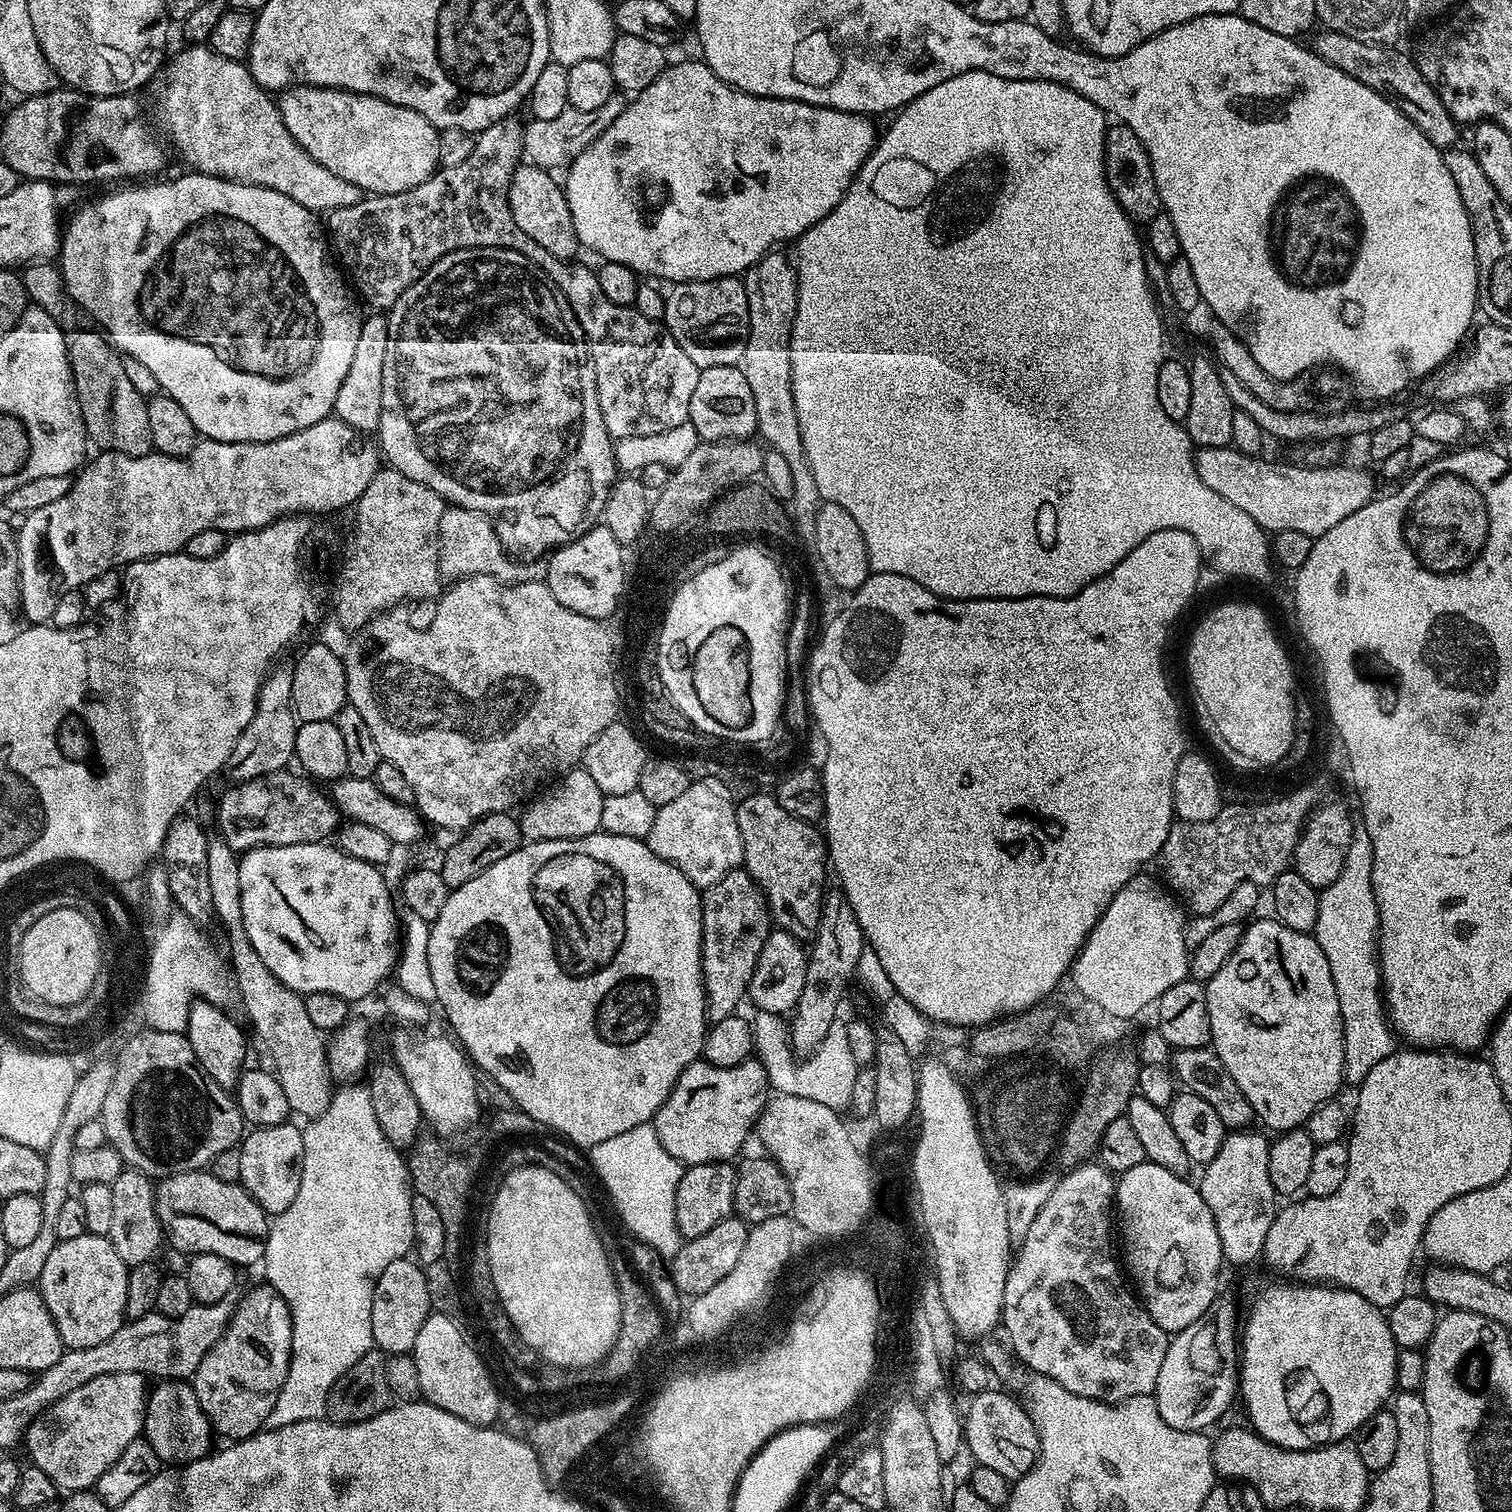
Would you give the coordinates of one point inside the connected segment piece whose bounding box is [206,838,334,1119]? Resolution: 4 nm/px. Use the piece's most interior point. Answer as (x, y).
(278, 1015)

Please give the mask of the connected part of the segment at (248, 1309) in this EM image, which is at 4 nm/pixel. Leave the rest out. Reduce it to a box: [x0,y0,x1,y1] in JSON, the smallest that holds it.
[190,1286,292,1441]

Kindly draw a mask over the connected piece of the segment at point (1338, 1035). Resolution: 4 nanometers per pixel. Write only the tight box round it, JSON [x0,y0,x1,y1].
[1206,918,1345,1134]

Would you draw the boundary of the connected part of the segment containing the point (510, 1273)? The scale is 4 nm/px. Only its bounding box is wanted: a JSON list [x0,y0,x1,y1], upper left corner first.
[488,1164,620,1364]

